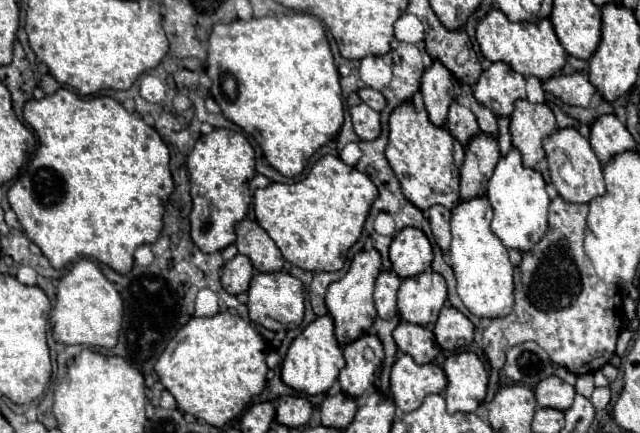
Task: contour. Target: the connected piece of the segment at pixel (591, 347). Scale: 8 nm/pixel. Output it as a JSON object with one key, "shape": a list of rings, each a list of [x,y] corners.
{"shape":[[[560,196],[556,200],[552,200],[550,206],[550,226],[546,236],[530,250],[532,256],[538,260],[538,268],[530,278],[530,284],[526,286],[520,280],[520,268],[514,270],[514,296],[516,296],[516,304],[510,316],[506,318],[496,318],[490,322],[490,326],[486,330],[482,330],[482,348],[484,354],[488,356],[490,362],[490,384],[488,384],[488,394],[484,398],[484,402],[490,402],[490,398],[494,398],[496,390],[498,390],[498,380],[500,380],[500,370],[506,362],[506,350],[532,340],[538,342],[550,356],[550,360],[562,368],[566,368],[568,372],[582,376],[582,374],[594,374],[598,372],[604,364],[608,364],[614,356],[616,350],[616,340],[618,340],[618,332],[622,326],[622,298],[618,298],[618,290],[610,290],[610,286],[606,282],[602,282],[594,268],[592,262],[588,260],[588,256],[584,254],[582,242],[584,242],[584,228],[586,228],[586,214],[588,214],[588,206],[586,204],[568,204],[564,202]]]}

